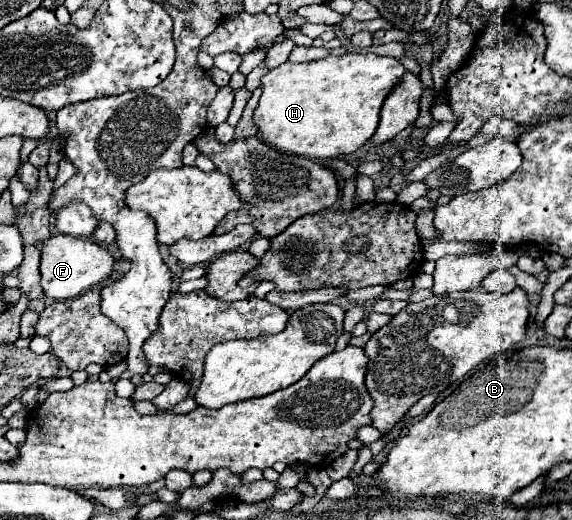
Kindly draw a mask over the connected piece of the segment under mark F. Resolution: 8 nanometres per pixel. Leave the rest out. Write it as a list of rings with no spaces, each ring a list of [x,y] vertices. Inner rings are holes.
[[[53,235],[47,241],[37,243],[37,247],[41,251],[41,289],[45,297],[51,297],[55,301],[73,299],[85,293],[93,285],[105,281],[115,269],[115,259],[111,257],[111,253],[89,239],[73,235]]]

